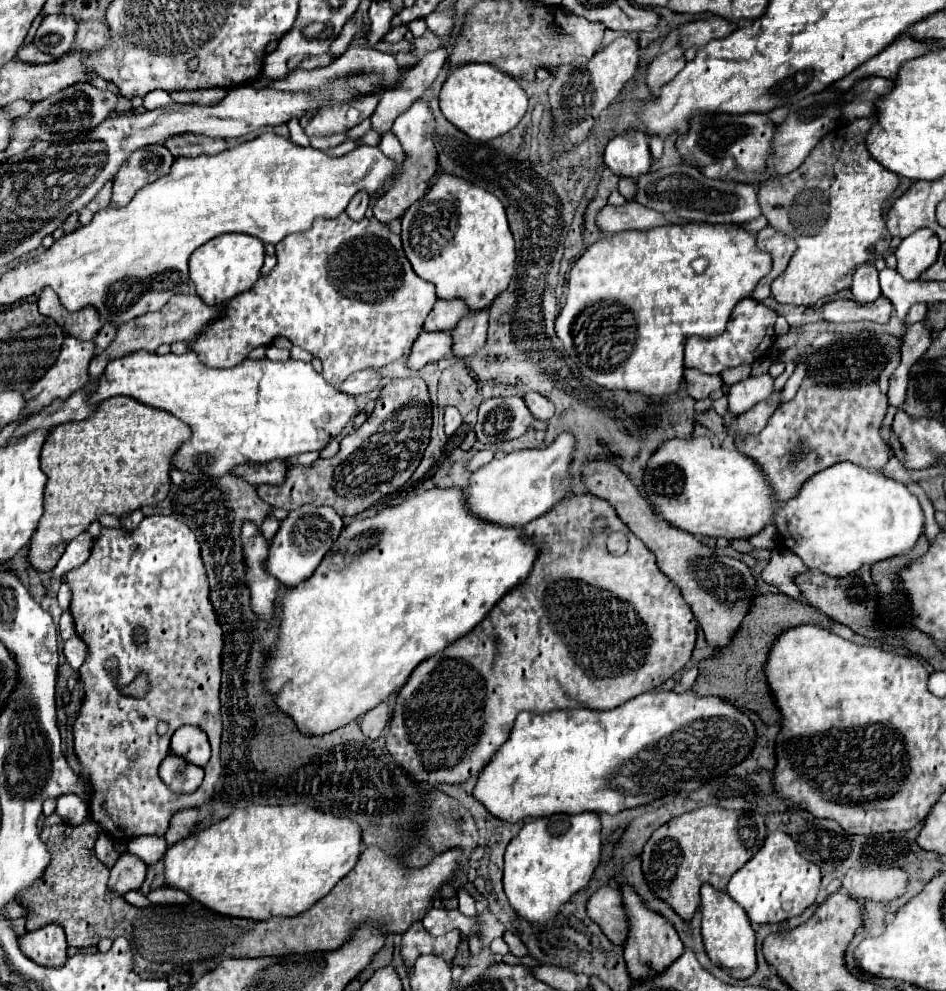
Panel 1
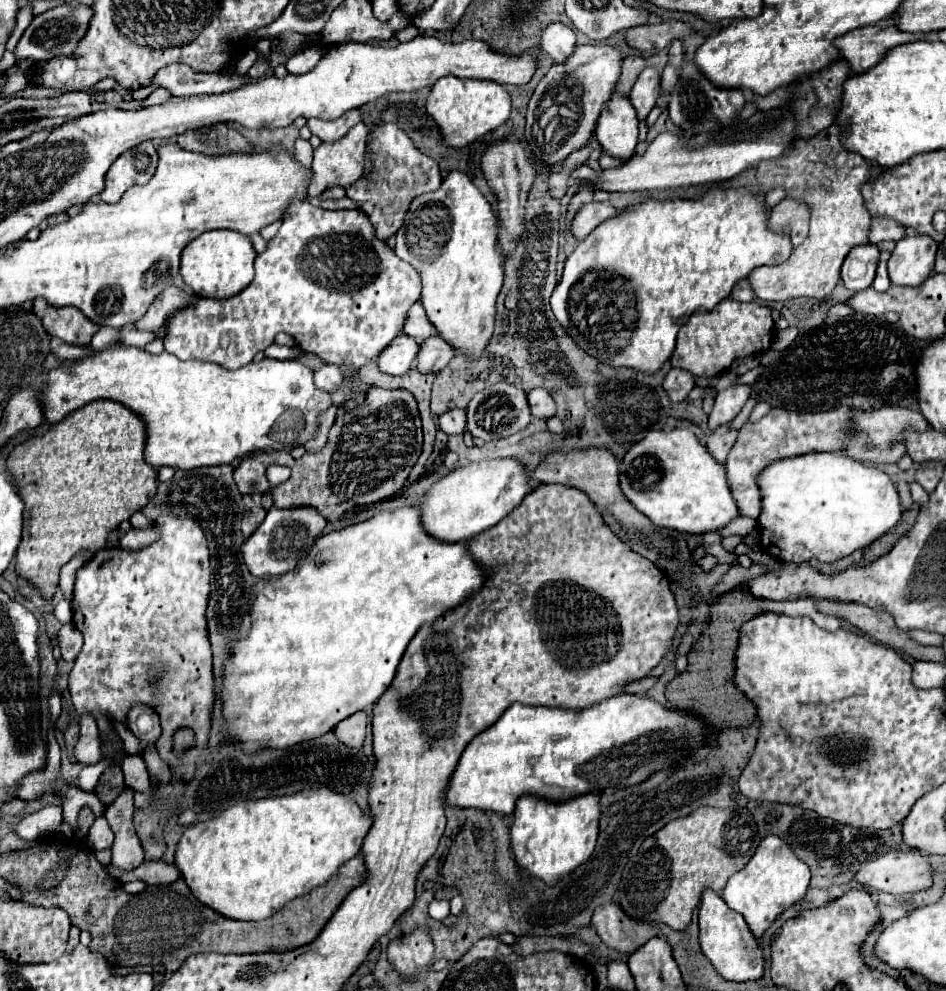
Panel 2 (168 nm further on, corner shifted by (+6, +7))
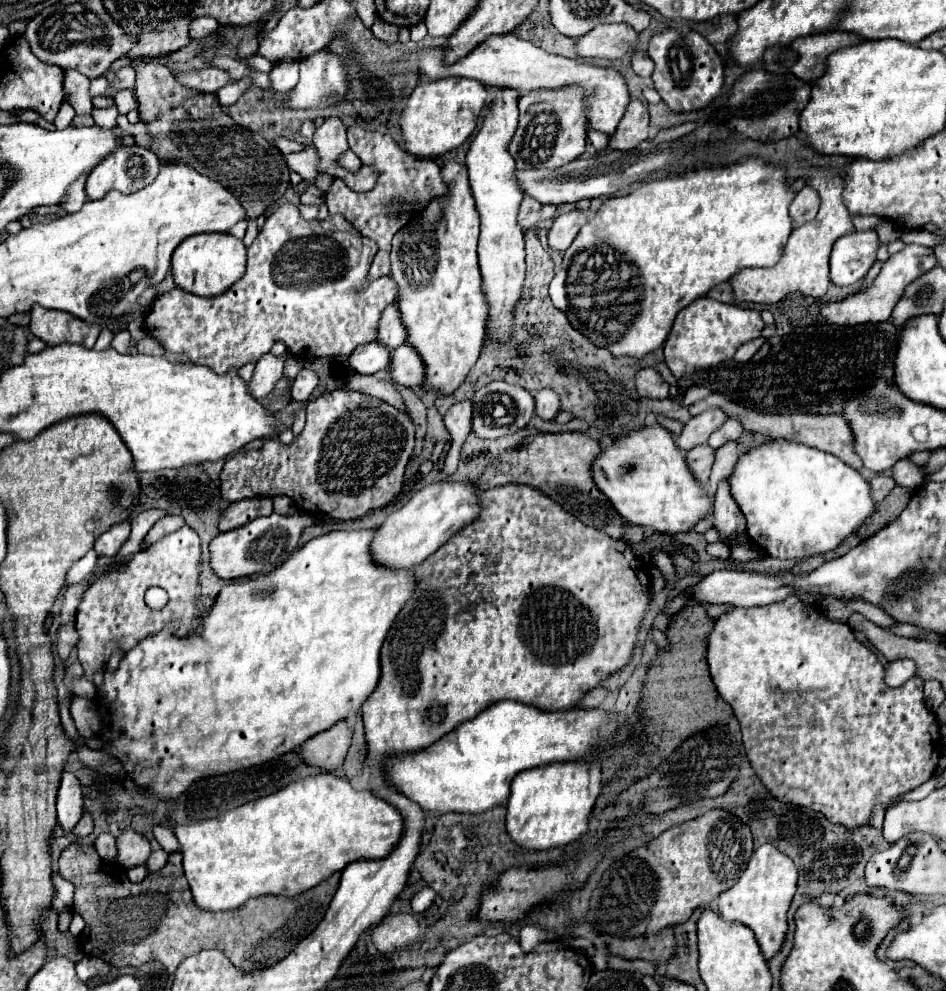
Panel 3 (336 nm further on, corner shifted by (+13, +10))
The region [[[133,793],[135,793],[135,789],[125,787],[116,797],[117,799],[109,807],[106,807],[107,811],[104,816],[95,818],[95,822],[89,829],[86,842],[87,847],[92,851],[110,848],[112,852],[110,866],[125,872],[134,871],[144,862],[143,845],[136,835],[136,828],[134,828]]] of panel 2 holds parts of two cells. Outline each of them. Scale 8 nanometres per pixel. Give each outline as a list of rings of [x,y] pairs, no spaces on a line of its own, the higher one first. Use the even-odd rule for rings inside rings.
[[[125,787],[109,805],[104,816],[115,832],[113,846],[110,847],[112,856],[110,866],[125,872],[131,872],[144,862],[143,845],[136,835],[134,828],[133,799],[135,789]]]
[[[105,816],[96,817],[95,822],[91,825],[87,835],[86,845],[92,851],[99,851],[102,849],[109,849],[113,846],[115,840],[115,832],[107,823]]]

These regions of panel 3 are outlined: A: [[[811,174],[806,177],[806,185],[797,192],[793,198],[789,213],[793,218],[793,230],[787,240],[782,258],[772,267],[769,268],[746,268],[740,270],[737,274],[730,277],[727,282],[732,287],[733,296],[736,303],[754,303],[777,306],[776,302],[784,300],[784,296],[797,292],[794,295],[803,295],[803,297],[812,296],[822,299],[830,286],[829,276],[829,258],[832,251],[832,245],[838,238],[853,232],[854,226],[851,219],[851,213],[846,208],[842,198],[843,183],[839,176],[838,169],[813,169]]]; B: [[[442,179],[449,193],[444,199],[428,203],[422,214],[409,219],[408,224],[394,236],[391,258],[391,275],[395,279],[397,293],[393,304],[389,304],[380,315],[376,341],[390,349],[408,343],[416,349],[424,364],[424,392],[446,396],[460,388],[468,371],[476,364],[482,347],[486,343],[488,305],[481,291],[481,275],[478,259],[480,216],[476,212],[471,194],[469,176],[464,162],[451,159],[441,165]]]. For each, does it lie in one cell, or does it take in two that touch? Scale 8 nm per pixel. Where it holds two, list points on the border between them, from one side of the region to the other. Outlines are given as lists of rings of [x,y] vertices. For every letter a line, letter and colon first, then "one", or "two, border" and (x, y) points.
A: two, border (806, 185), (817, 192), (819, 206), (812, 219), (793, 229)
B: two, border (393, 303), (405, 329), (406, 342)

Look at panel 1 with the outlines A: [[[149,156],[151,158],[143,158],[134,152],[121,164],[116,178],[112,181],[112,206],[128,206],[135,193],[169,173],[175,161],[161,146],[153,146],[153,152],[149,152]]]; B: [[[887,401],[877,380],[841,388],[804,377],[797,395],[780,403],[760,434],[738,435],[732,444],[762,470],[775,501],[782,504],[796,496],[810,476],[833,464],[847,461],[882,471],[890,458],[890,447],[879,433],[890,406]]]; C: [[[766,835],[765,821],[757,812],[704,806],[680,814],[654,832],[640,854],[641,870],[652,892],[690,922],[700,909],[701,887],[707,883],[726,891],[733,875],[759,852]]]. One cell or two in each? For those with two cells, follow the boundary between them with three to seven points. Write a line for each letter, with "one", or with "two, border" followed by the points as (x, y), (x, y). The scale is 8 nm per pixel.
A: one
B: one
C: one

